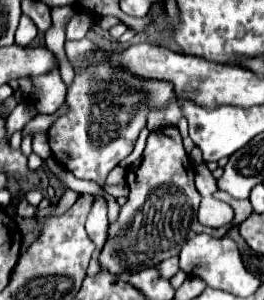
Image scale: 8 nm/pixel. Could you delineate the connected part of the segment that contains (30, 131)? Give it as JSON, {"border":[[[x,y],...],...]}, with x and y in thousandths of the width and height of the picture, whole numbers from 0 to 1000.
{"border":[[[239,350],[231,357],[231,370],[223,377],[208,377],[208,383],[163,383],[163,380],[144,380],[136,390],[125,390],[95,423],[87,423],[87,457],[95,450],[140,450],[140,443],[170,443],[186,423],[193,423],[193,410],[216,397],[216,390],[239,383],[261,363],[258,350]]]}

